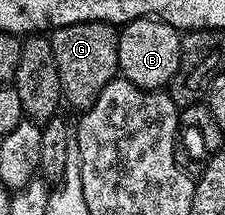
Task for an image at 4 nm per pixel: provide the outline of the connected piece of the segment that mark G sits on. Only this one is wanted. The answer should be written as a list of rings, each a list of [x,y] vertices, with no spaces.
[[[100,20],[77,22],[64,28],[54,29],[49,39],[53,46],[53,58],[57,58],[57,70],[63,87],[63,99],[69,105],[86,110],[97,102],[97,94],[105,90],[109,81],[116,79],[119,72],[117,46],[119,33],[116,25]]]

